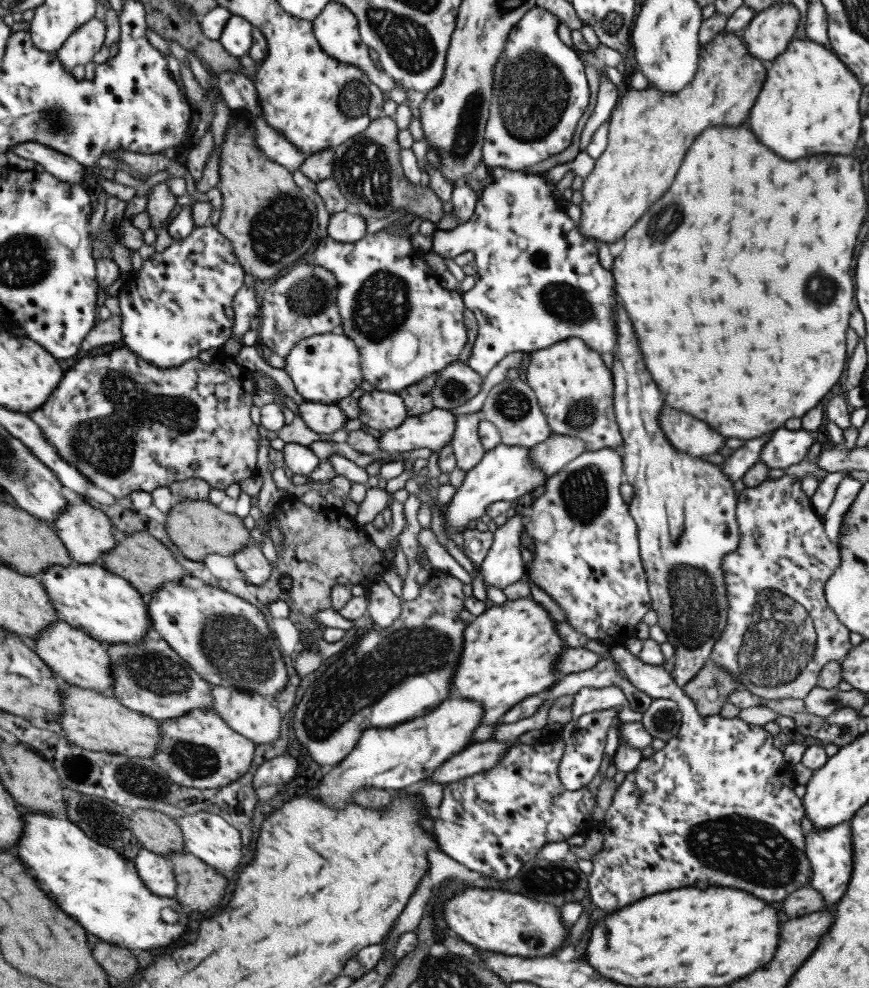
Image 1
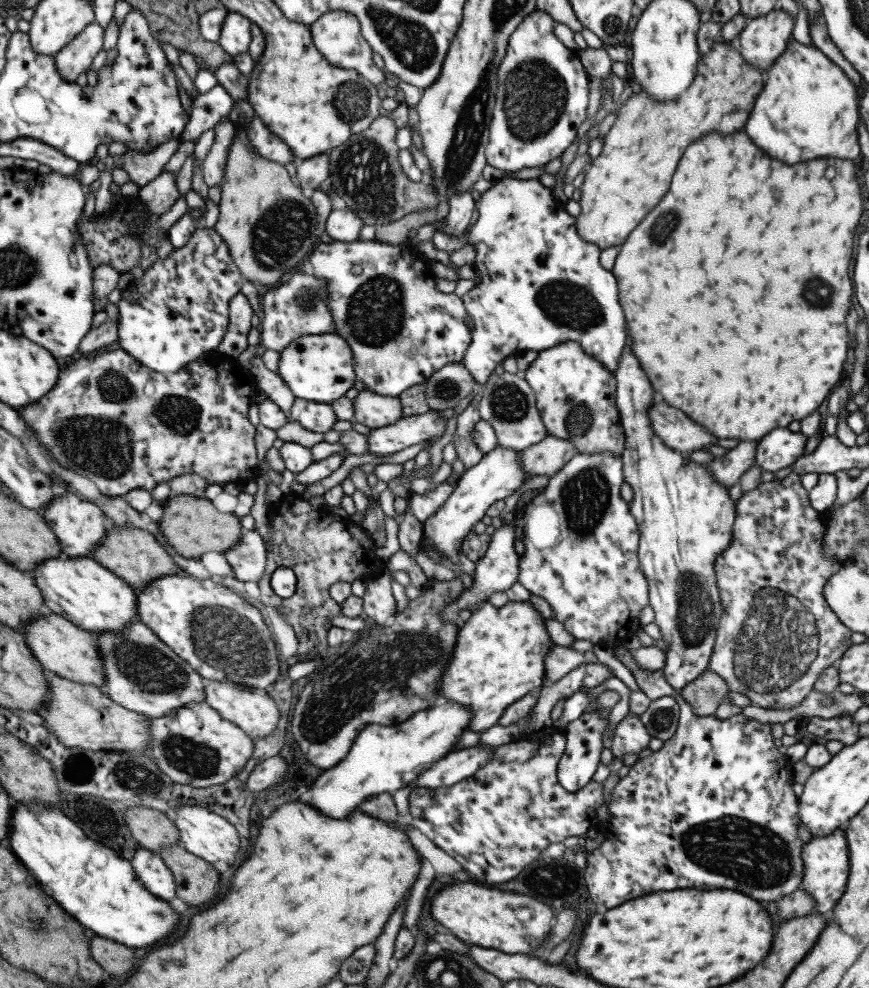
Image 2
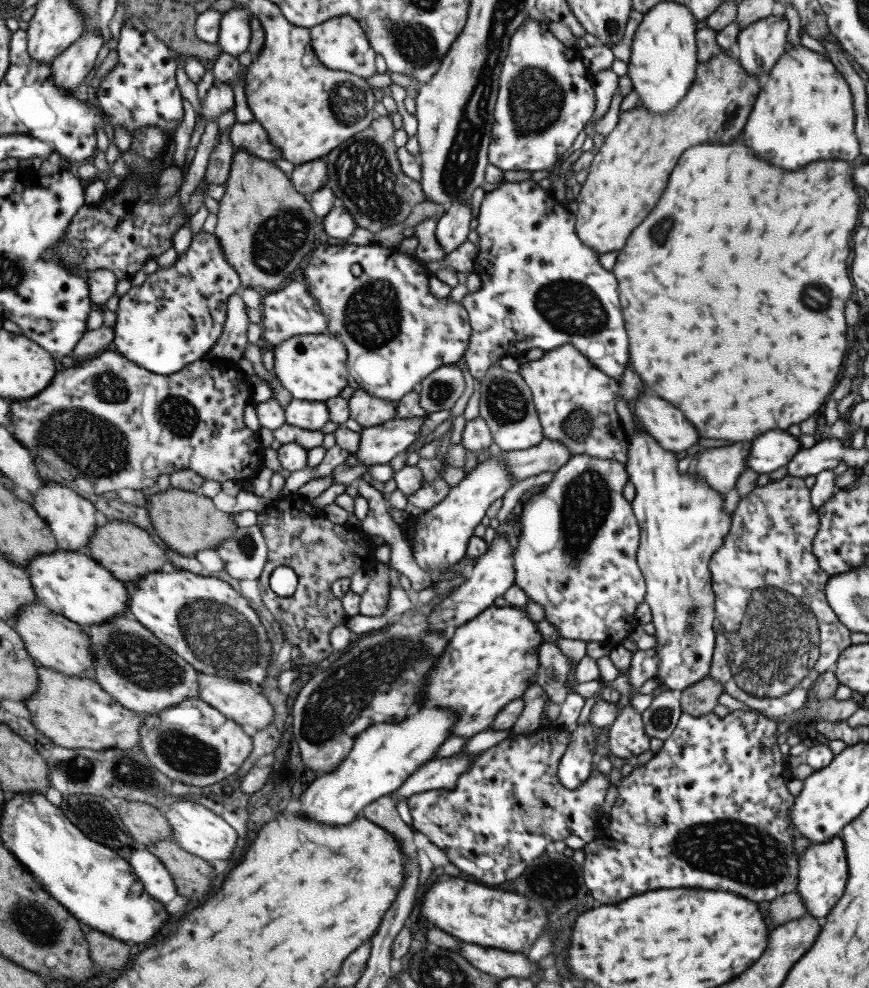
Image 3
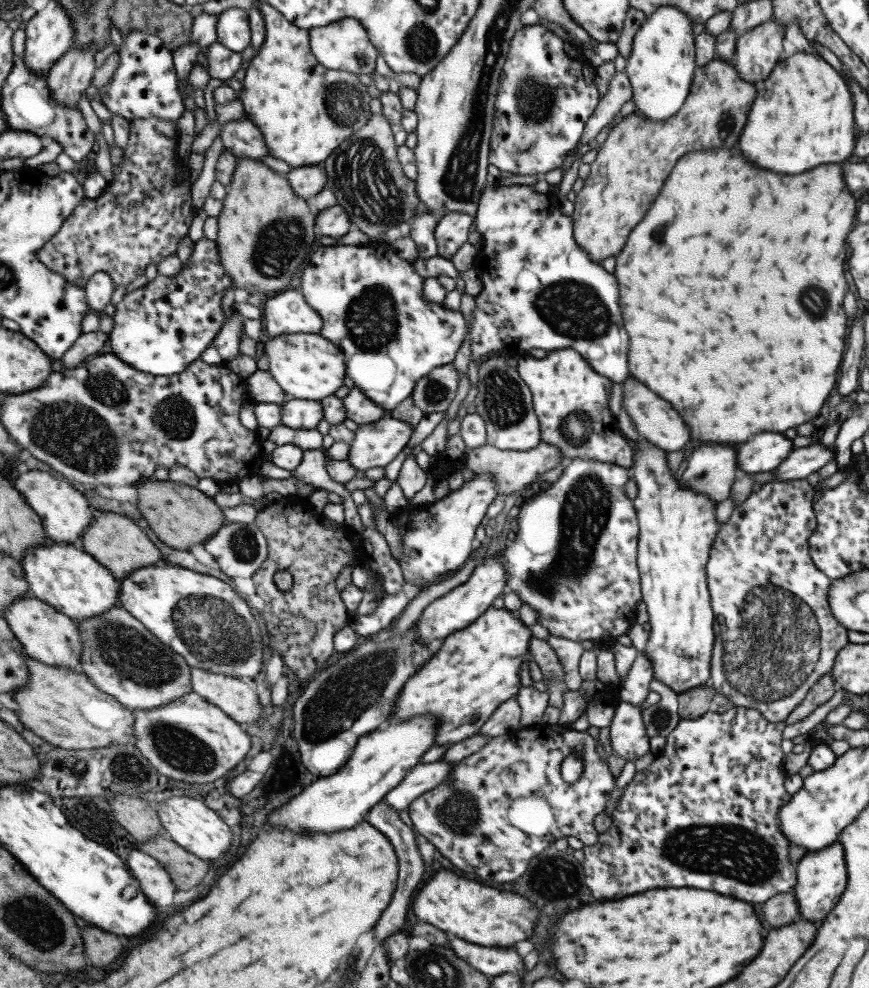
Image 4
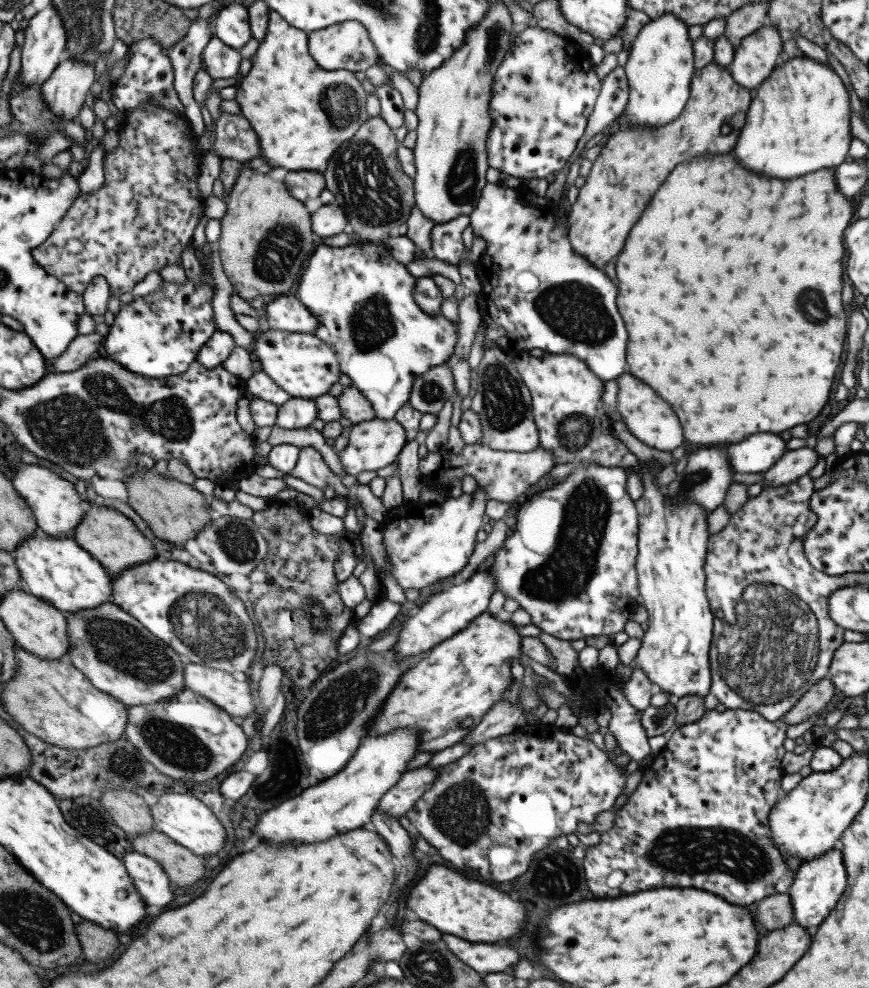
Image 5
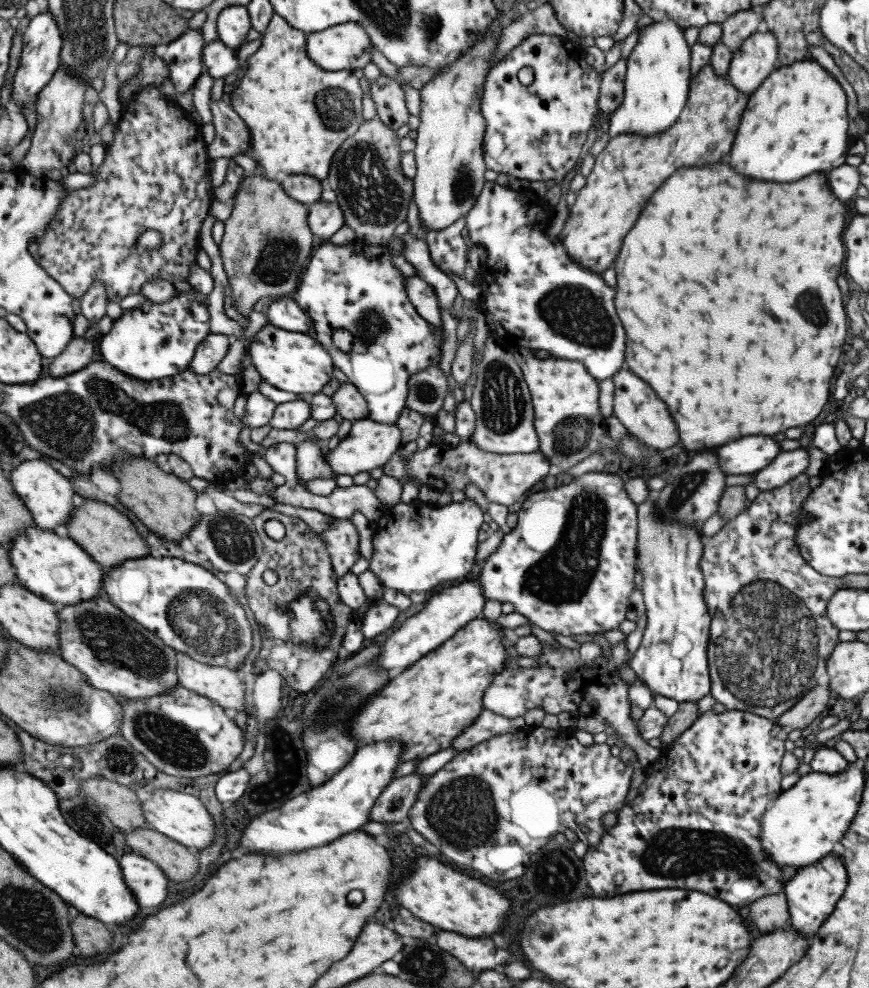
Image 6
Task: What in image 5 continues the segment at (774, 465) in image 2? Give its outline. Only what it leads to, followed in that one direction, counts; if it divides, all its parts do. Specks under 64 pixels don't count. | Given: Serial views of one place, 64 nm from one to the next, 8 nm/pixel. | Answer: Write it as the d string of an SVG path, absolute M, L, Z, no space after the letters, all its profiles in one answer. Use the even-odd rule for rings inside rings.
M752 434L746 440L728 446L732 472L766 473L787 451L787 442L778 434Z

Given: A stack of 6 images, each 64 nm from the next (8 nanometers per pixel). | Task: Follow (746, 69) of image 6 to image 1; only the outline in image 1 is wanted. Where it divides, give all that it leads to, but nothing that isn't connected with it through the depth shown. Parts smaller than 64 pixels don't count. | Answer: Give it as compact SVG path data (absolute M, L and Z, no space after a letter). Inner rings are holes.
M777 1L766 10L754 15L741 35L751 55L767 65L780 56L795 38L800 12L790 2Z

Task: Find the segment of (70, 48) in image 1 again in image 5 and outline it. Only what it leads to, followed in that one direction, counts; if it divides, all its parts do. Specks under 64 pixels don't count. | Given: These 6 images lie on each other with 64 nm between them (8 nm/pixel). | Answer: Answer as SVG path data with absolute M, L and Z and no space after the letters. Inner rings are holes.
M62 58L54 72L41 84L45 105L53 112L54 117L60 117L61 123L78 121L78 114L94 79L94 66L90 63Z

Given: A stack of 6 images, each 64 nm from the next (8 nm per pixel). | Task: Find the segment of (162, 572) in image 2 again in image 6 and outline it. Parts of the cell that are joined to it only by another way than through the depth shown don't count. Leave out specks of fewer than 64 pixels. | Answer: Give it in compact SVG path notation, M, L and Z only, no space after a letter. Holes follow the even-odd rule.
M92 498L78 499L77 508L69 518L66 528L73 538L99 565L103 571L112 570L124 561L149 555L148 543L136 530L127 516L113 506Z

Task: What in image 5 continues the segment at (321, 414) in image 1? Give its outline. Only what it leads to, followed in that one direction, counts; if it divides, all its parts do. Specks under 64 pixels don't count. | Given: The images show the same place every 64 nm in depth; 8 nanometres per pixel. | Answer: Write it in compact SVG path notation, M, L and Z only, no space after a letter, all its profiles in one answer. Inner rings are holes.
M294 398L279 406L277 424L287 429L305 429L312 426L317 418L317 406L314 399Z

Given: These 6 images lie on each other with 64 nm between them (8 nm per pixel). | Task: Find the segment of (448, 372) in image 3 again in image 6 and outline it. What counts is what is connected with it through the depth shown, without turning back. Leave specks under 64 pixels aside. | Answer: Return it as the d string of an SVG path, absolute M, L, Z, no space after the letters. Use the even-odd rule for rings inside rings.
M438 365L413 374L408 381L406 406L422 414L435 415L449 393L448 380Z

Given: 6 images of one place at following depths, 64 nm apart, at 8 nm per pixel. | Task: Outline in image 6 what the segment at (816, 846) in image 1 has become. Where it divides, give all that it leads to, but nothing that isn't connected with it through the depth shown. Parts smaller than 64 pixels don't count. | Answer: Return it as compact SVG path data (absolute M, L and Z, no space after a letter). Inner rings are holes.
M834 852L821 858L814 865L798 869L783 888L789 906L789 926L808 939L814 936L820 925L835 909L836 903L842 898L848 884L848 878L849 875L843 859Z

